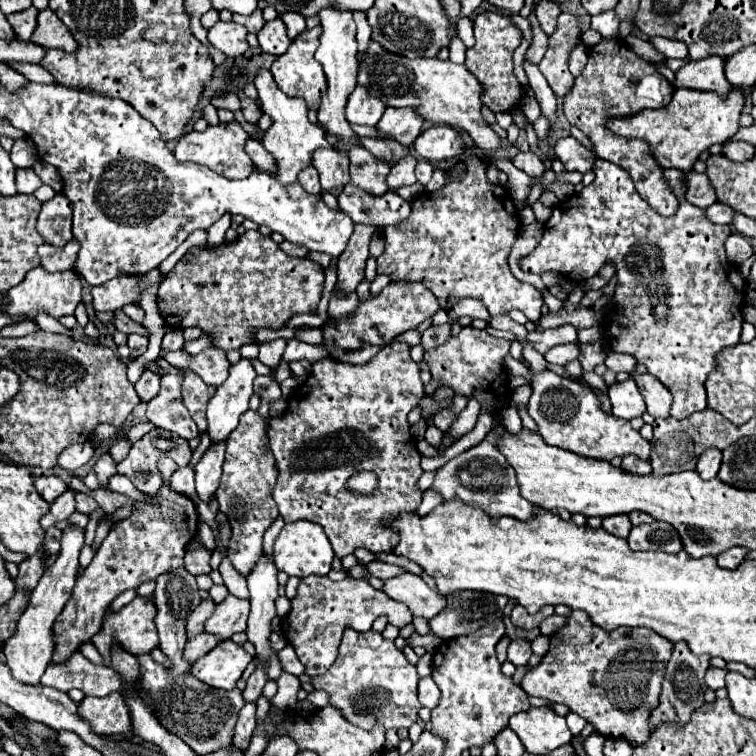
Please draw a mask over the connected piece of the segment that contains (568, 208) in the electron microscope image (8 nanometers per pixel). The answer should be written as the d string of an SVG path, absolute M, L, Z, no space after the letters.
M595 159L595 181L587 187L583 187L581 193L573 195L569 201L561 201L553 207L553 215L551 219L545 223L543 227L543 239L541 243L529 253L525 255L521 261L519 261L519 267L525 271L525 273L545 273L545 271L555 271L559 275L563 275L565 279L569 281L585 281L593 275L599 273L599 269L607 263L607 261L613 261L617 265L617 287L615 287L615 313L609 317L609 325L605 325L605 341L607 345L617 351L617 353L631 353L635 355L635 359L639 363L643 363L647 367L649 373L653 373L673 395L673 407L671 407L671 417L675 419L687 419L689 415L697 413L697 411L703 411L707 409L707 395L705 395L705 379L709 375L709 371L713 371L713 363L717 363L717 351L723 351L725 347L733 347L733 343L739 343L739 335L741 335L741 325L743 325L743 305L745 305L745 281L741 279L737 267L733 267L731 263L727 263L727 255L725 255L725 239L733 233L731 231L731 225L715 225L715 223L709 223L709 219L705 219L705 211L699 209L699 207L693 207L687 199L685 199L685 175L681 171L665 171L663 175L667 175L667 183L673 185L673 191L679 199L679 209L673 217L663 217L663 215L657 215L653 213L653 209L649 209L649 203L645 203L645 199L641 199L641 195L637 193L635 185L633 185L633 179L629 177L629 173L615 165L615 163L609 163L605 159Z

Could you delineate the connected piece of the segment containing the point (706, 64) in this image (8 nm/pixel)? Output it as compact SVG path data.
M709 57L709 59L689 61L687 65L683 65L675 73L673 87L675 89L685 87L685 81L689 81L691 89L715 91L719 95L727 95L729 89L731 89L731 85L725 79L723 65L725 65L725 59L721 59L721 57Z

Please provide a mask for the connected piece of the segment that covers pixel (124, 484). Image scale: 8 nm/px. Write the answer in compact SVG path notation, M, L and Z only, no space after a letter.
M115 475L115 477L111 477L107 489L117 491L117 493L123 493L123 495L127 495L127 497L131 497L131 499L143 501L143 497L139 495L139 491L133 487L133 483L131 483L129 479L123 479L123 475Z

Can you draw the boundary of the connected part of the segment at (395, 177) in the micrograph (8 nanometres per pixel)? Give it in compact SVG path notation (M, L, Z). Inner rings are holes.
M409 151L409 155L403 155L403 159L399 163L393 165L389 177L387 177L387 185L389 189L397 189L397 187L403 187L403 185L413 185L417 183L417 177L415 177L415 157L413 153Z

